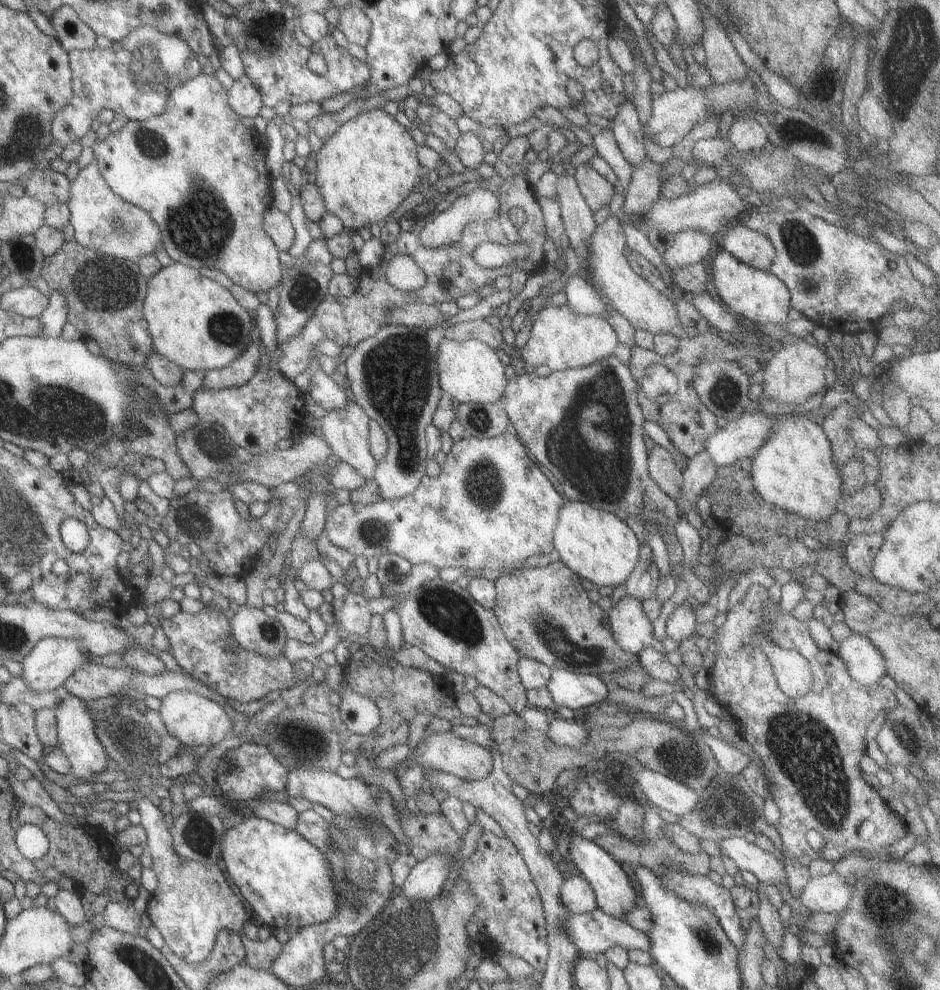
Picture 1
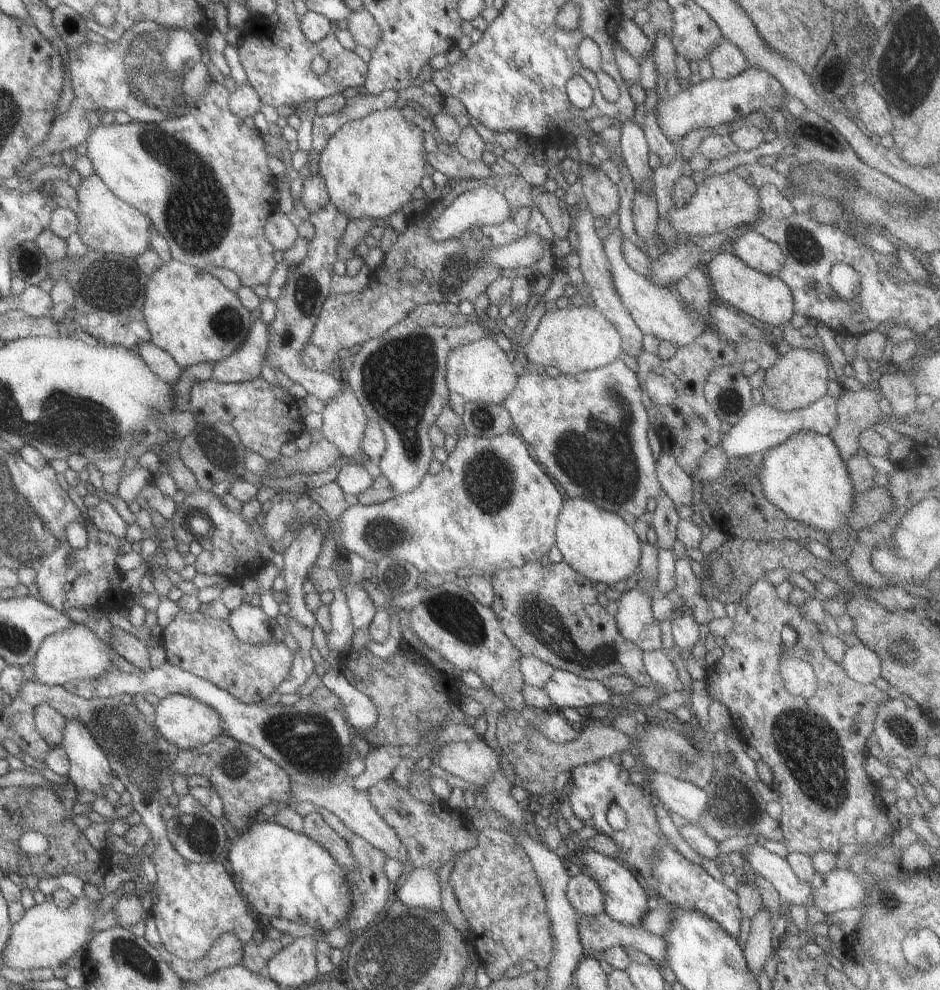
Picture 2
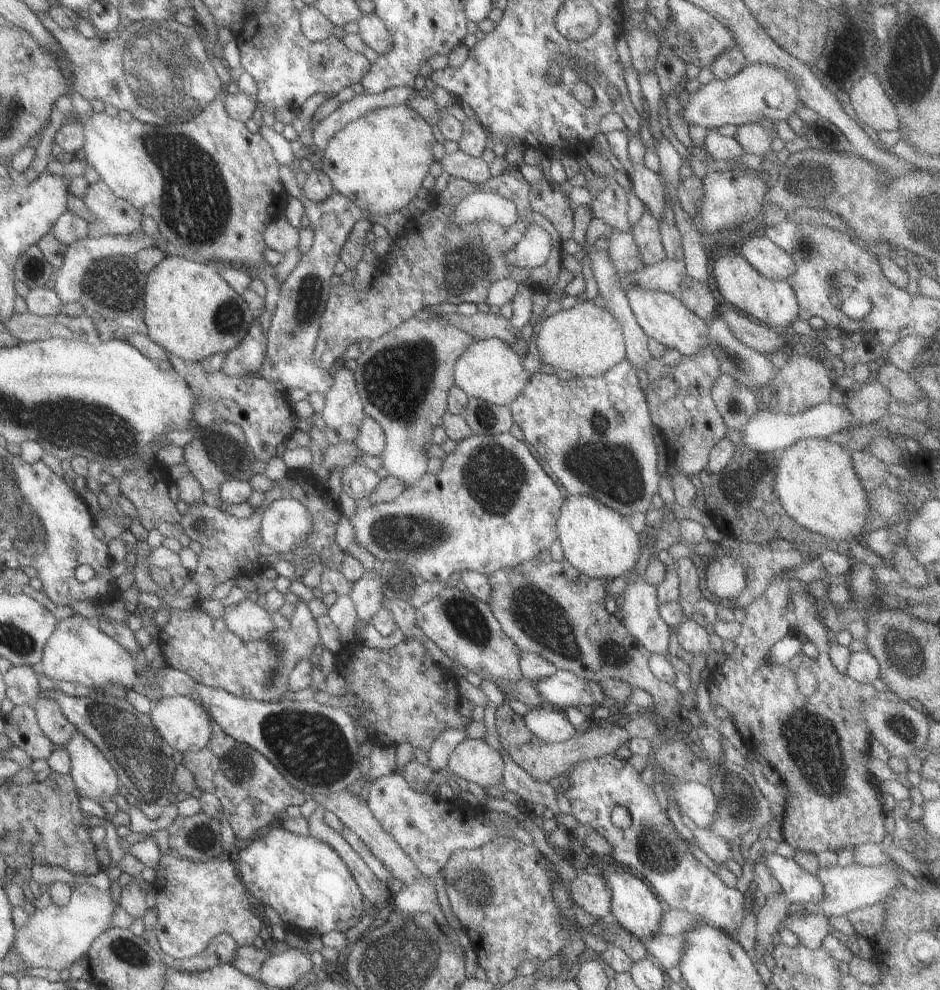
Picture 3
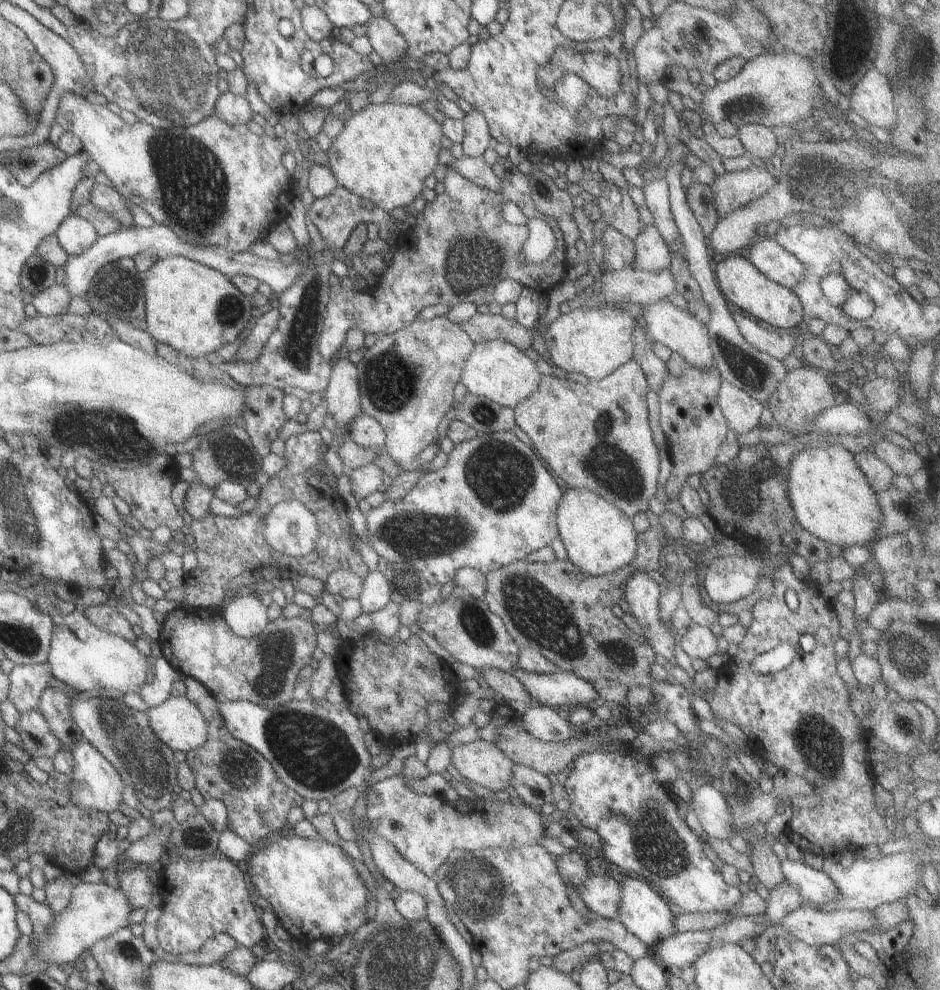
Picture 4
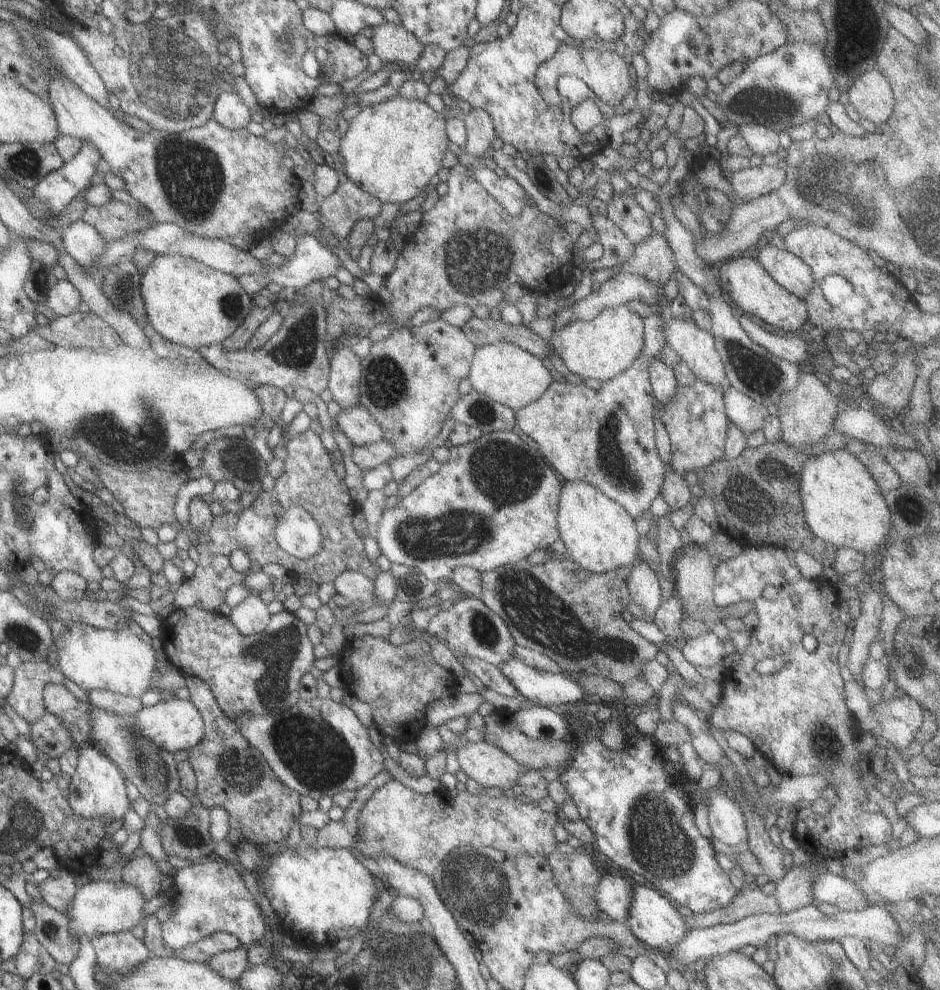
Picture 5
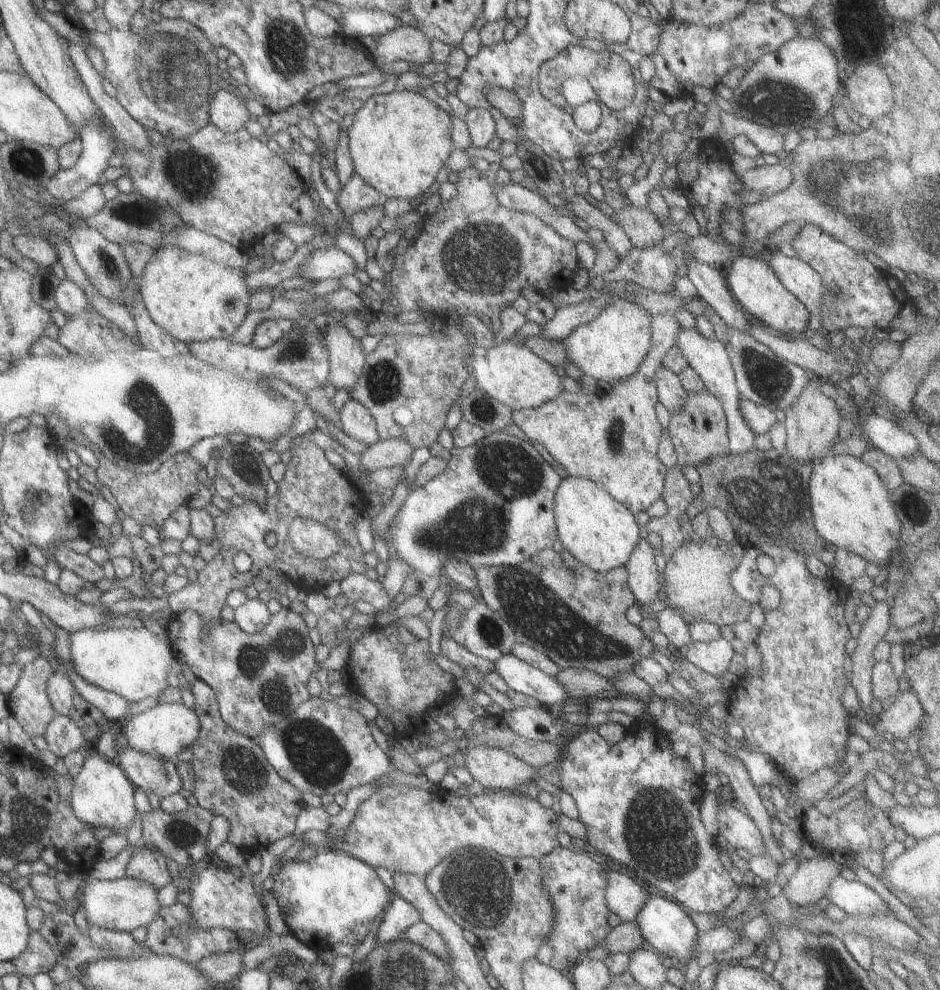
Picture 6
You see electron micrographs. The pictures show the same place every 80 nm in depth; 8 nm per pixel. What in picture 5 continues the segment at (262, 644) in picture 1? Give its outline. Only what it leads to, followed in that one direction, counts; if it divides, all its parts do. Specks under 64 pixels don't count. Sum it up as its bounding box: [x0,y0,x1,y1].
[227,595,270,635]

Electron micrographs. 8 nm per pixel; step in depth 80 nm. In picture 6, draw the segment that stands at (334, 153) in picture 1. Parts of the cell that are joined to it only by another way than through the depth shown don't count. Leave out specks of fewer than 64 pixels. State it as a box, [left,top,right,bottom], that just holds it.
[347,88,454,199]

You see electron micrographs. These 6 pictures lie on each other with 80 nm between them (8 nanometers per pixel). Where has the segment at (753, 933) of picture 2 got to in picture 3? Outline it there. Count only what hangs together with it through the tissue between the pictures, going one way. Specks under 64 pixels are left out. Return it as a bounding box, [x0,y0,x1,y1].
[754,891,791,954]

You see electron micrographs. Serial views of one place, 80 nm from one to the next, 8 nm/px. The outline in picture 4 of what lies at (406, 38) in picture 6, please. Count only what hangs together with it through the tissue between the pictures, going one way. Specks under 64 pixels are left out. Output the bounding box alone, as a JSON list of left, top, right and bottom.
[365,17,406,62]

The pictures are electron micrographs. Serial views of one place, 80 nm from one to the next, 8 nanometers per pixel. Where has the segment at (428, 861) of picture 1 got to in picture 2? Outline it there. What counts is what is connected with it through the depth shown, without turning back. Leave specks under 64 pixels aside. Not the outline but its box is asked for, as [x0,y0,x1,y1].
[392,867,441,915]

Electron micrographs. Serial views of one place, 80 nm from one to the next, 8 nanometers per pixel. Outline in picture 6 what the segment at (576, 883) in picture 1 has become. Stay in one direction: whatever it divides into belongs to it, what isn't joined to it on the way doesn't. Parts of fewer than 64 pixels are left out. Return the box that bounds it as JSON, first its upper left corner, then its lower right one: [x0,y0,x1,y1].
[604,871,648,922]

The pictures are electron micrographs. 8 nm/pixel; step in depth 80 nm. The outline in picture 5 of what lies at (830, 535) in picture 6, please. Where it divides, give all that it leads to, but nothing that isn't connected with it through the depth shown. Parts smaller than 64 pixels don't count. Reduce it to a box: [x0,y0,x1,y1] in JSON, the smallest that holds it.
[798,448,891,557]

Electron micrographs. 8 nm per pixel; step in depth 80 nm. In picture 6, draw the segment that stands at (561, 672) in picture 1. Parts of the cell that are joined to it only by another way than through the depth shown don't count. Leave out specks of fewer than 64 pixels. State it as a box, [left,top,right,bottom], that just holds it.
[492,652,570,706]

